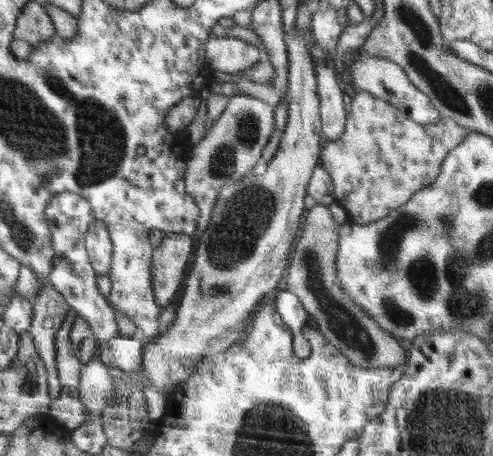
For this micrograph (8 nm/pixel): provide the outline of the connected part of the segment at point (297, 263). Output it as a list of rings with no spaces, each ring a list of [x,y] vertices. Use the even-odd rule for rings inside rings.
[[[316,204],[304,213],[302,236],[290,255],[292,263],[286,269],[283,289],[297,295],[305,310],[317,323],[317,330],[354,365],[364,368],[394,369],[407,361],[408,354],[400,341],[380,329],[359,305],[345,294],[339,285],[336,269],[338,228],[334,217],[324,204]]]

